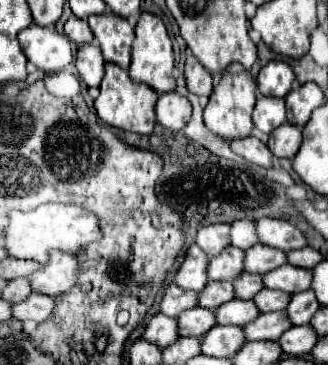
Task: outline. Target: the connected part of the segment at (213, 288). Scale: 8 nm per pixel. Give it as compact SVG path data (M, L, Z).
M208 281L206 287L198 293L198 305L206 309L216 309L220 303L226 303L234 297L234 289L230 281Z

